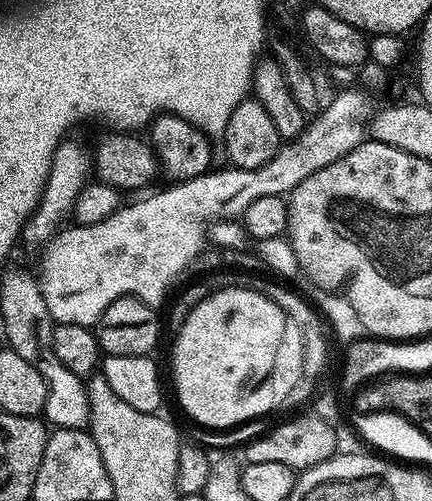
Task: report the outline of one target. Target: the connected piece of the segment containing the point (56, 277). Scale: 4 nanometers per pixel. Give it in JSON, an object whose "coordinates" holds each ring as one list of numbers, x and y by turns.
{"coordinates":[[346,89,340,92,328,105,315,116,304,128,297,139,289,140,276,152,276,156,266,165,258,165,258,169,242,169,229,166,228,171,210,169,204,175,193,179,182,179,173,182,173,187,164,187,137,203,125,202,106,221,98,221,98,225,67,226,57,232,43,248,44,257,40,261,38,282,40,292,46,301,46,309,50,309,56,323,69,323,95,328,102,313,106,313,106,305,110,305,120,295,132,295,151,307,159,308,164,294,172,287,172,282,195,261,200,250,210,239,210,228,221,220,235,220,243,216,246,205,250,201,258,201,258,197,287,196,311,173,332,164,338,157,352,152,358,144,365,142,371,120,376,113,376,106,371,95,362,89]]}

